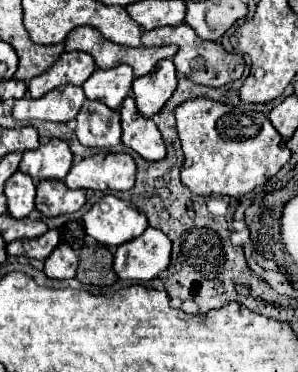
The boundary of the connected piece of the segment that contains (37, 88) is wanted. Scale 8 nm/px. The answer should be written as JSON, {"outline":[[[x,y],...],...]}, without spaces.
{"outline":[[[64,52],[52,68],[28,82],[28,92],[32,98],[42,98],[46,92],[62,84],[84,84],[84,80],[96,70],[96,64],[86,52]]]}

